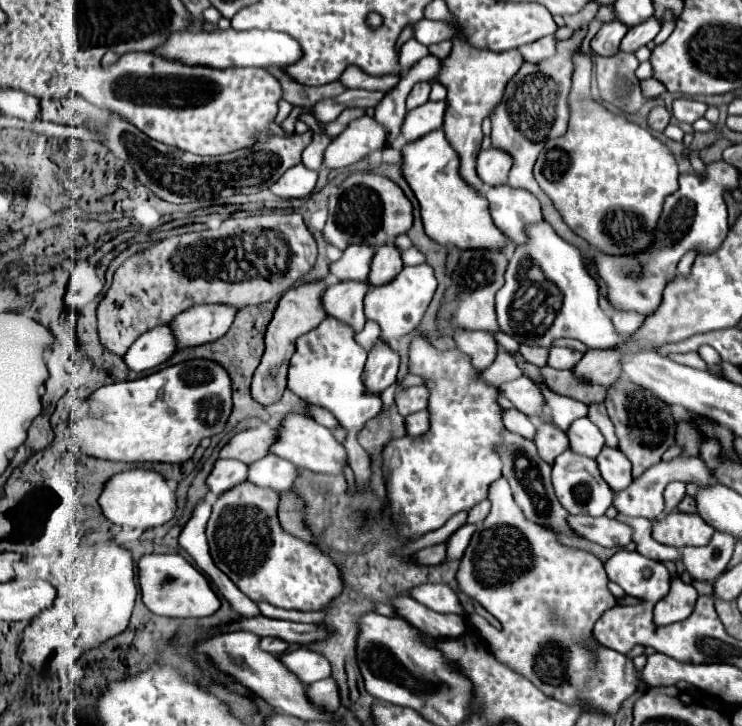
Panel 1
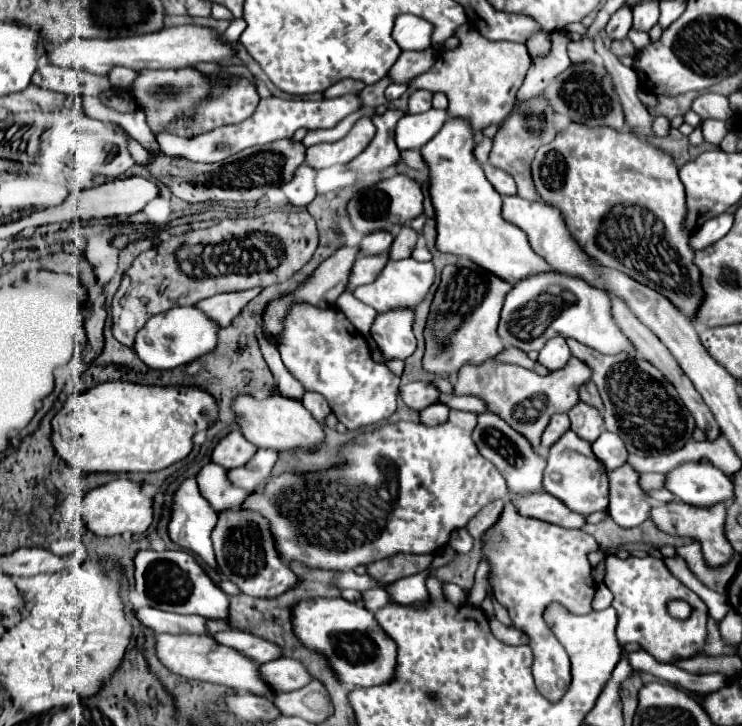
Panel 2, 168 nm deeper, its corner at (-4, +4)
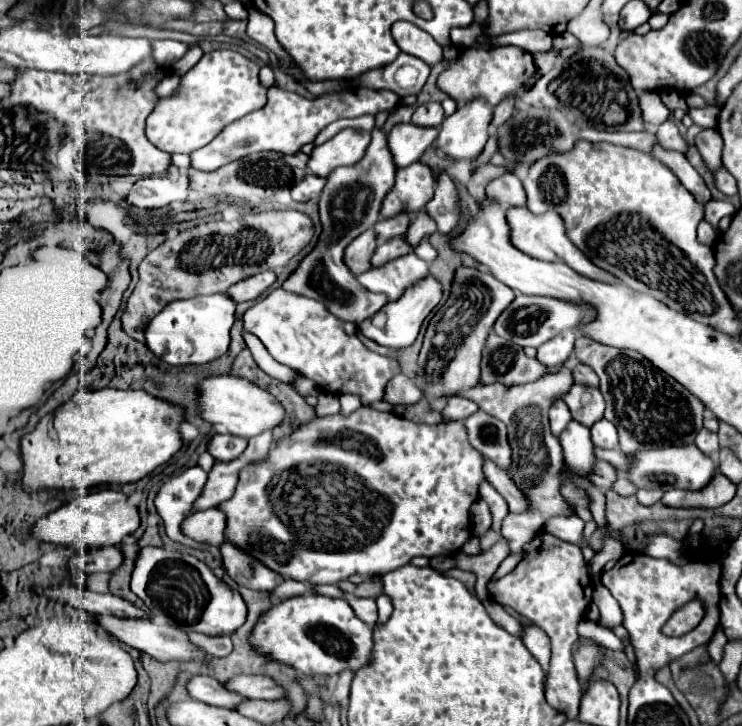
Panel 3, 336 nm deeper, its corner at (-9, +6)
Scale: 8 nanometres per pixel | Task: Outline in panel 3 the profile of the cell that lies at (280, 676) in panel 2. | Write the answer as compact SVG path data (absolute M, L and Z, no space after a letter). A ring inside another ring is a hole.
M234 676L224 686L248 700L278 700L284 696L284 690L268 676Z

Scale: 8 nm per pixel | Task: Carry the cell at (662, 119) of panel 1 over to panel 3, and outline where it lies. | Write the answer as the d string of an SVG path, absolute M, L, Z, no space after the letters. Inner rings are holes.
M666 120L664 124L658 126L656 138L658 138L658 144L660 144L664 150L676 150L676 152L682 152L682 154L688 152L686 140L680 136L676 124L670 122L670 120Z

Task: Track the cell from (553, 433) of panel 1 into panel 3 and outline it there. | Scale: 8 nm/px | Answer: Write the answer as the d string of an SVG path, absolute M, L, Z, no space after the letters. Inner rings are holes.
M556 400L552 406L550 406L550 428L552 428L552 434L554 436L560 436L560 432L568 426L568 422L572 420L570 412L568 412L568 406L564 404L564 400Z

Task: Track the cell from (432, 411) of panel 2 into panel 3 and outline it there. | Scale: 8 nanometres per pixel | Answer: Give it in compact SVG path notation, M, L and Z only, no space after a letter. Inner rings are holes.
M456 396L456 398L448 400L448 406L444 408L442 416L446 416L448 420L464 420L470 414L474 414L476 410L478 410L476 402L468 400L468 398L462 398L462 396Z

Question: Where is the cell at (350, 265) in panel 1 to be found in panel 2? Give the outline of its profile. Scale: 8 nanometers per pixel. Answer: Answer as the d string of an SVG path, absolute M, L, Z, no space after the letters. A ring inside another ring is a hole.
M371 232L367 234L361 244L359 244L359 256L375 256L375 254L385 254L393 242L393 236L389 232Z

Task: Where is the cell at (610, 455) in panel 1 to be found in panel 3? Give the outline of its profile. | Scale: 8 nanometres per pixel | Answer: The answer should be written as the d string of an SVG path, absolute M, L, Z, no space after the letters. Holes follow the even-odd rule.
M606 418L598 420L592 428L592 442L594 446L600 446L600 448L618 448L618 432L614 428L614 424L610 424Z

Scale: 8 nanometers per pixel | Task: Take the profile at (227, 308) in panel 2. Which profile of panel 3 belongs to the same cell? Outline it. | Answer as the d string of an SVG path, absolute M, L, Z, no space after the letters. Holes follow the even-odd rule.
M260 272L258 276L250 276L248 280L240 280L238 284L234 284L228 294L236 300L236 302L246 302L252 298L258 298L262 292L266 292L272 284L276 282L276 274L272 272Z

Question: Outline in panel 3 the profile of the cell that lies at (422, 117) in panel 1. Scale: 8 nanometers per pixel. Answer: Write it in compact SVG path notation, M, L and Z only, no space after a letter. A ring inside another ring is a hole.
M396 124L388 134L388 150L396 168L406 168L420 160L424 150L438 136L438 128L418 128L414 124Z

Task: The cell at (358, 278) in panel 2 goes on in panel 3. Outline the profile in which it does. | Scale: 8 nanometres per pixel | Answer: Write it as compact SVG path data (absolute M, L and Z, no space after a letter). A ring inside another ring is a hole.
M392 238L384 244L380 244L372 256L372 266L380 266L380 264L386 264L394 258L400 258L404 254L412 252L412 246L406 242L406 238Z

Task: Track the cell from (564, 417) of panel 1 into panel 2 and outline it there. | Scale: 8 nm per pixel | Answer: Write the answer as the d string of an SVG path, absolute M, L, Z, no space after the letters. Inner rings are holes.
M573 430L565 432L559 442L547 452L547 468L543 476L543 486L549 494L559 498L577 514L593 514L597 510L607 510L609 506L609 478L605 466L591 452L591 444L581 440Z

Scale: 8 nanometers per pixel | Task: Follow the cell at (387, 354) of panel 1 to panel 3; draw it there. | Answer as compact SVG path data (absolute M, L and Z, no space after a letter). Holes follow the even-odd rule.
M432 274L426 276L424 280L420 280L420 284L414 284L412 288L408 288L408 292L404 292L404 296L400 296L400 300L388 302L376 316L364 320L358 328L360 332L376 342L378 346L386 346L386 348L394 348L394 350L402 350L406 346L410 346L418 332L422 322L428 318L428 314L440 304L442 300L442 284L438 282L438 278L434 278Z

